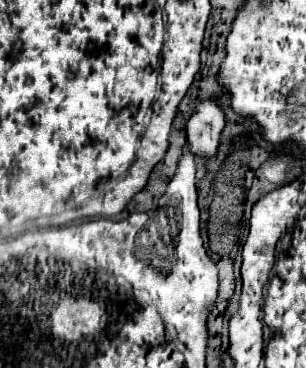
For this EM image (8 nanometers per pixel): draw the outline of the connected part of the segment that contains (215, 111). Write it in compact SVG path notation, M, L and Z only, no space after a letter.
M217 99L199 101L187 121L187 143L195 157L211 159L219 147L219 135L225 127L225 113Z

